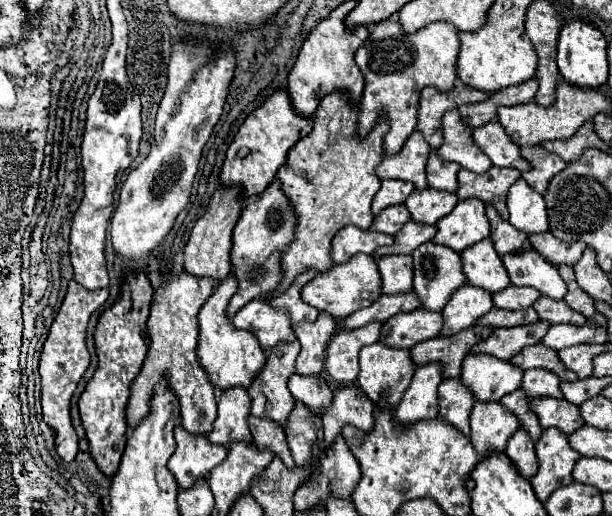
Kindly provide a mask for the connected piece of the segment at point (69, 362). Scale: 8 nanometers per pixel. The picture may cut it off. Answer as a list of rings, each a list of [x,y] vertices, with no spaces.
[[[69,281],[69,289],[67,295],[63,299],[63,305],[51,325],[49,337],[43,345],[41,351],[41,363],[39,363],[39,375],[41,375],[41,403],[43,403],[43,421],[55,431],[55,447],[57,453],[63,461],[71,463],[79,451],[79,439],[77,433],[73,429],[71,423],[71,413],[69,413],[69,405],[71,405],[71,397],[73,391],[79,383],[79,379],[83,377],[85,369],[89,367],[89,351],[85,345],[85,329],[89,323],[89,317],[95,309],[99,309],[109,297],[107,289],[85,289],[83,285],[79,285],[77,281]]]

